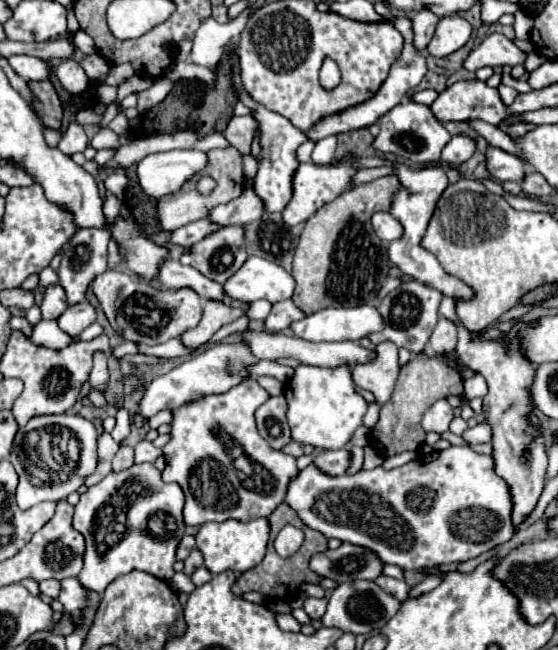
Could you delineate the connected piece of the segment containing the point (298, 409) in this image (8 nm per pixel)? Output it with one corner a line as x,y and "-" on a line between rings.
299,365
293,379
285,385
285,399
289,403
287,421
291,437
297,443
309,443
321,449
341,449
349,443
355,429
361,425
367,411
367,401
357,393
349,365
341,367
313,367

